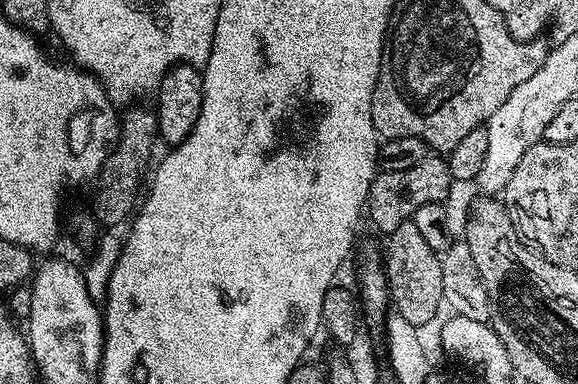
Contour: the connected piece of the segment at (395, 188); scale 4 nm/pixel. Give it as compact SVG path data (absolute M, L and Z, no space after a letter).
M437 154L425 156L423 162L415 162L415 166L407 170L378 171L369 187L367 220L369 216L370 222L381 231L381 234L387 234L405 220L412 220L419 206L427 206L427 202L439 204L448 201L449 187L454 187L454 184L447 159Z

